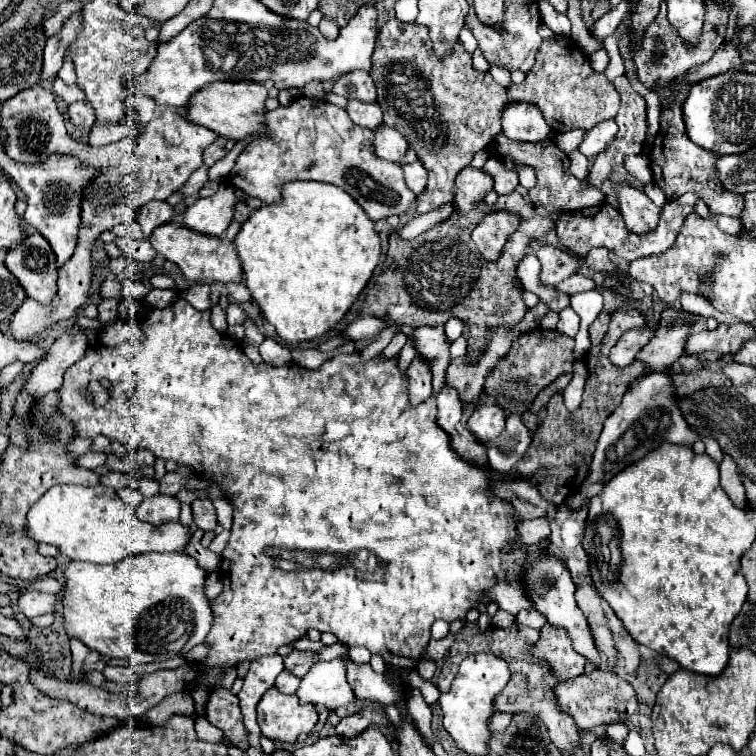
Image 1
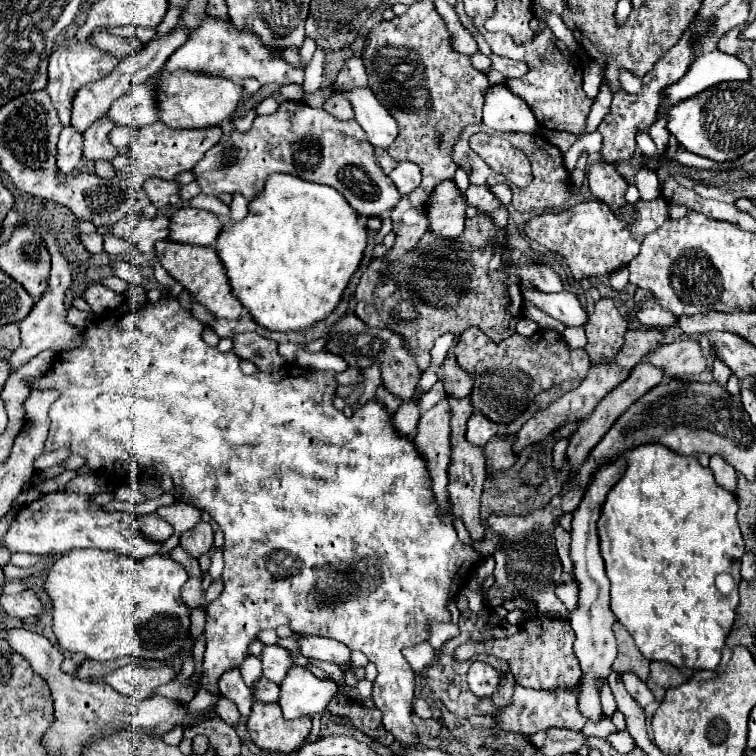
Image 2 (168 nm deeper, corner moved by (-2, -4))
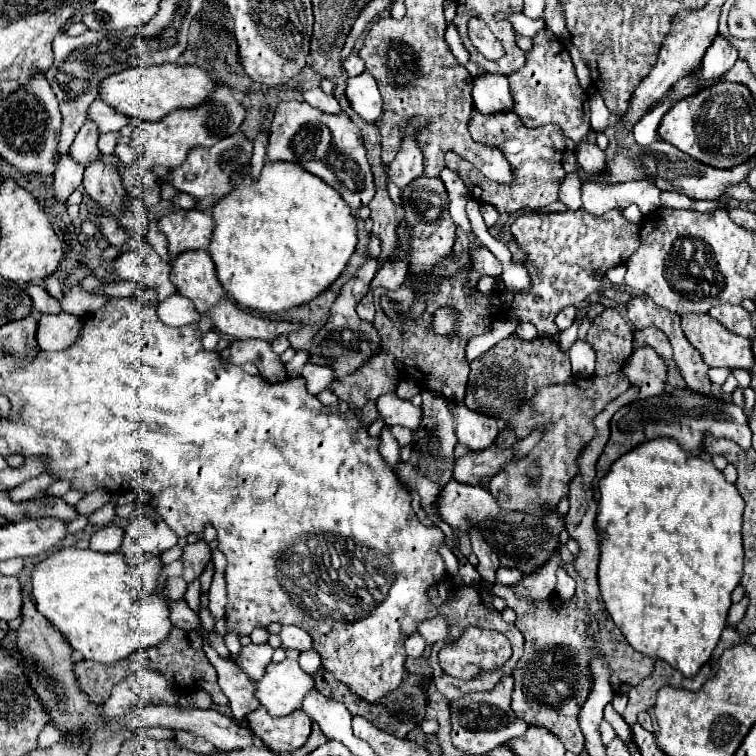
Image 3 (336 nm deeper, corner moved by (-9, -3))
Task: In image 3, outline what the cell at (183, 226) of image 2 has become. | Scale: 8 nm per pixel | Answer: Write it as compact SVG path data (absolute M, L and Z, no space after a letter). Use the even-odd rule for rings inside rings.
M179 209L159 219L159 231L167 237L167 249L171 255L185 251L207 249L211 241L211 215L197 209Z

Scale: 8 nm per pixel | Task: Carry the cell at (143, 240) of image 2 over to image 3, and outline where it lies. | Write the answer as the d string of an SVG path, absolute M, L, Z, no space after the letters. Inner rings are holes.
M143 243L143 247L135 251L121 253L113 261L113 271L125 281L137 281L139 285L155 289L159 301L175 293L175 285L169 281L171 265L167 265L149 243Z

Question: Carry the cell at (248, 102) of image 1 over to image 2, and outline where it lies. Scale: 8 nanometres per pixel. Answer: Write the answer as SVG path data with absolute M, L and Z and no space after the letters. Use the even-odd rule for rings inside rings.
M174 72L160 80L160 120L170 128L212 128L234 116L244 98L244 86L220 76L200 72Z

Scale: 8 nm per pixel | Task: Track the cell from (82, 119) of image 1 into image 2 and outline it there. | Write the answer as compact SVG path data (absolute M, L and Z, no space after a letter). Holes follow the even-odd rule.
M72 124L64 126L58 140L58 168L62 172L68 174L78 168L82 160L82 146L84 146L84 134L76 130Z

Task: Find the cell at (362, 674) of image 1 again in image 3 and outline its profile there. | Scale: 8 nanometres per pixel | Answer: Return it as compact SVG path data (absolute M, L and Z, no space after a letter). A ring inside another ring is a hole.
M293 625L281 627L279 637L281 637L281 643L283 643L285 647L297 649L297 651L311 649L311 637L307 635L307 631L303 631L303 629L299 629L299 627L293 627Z

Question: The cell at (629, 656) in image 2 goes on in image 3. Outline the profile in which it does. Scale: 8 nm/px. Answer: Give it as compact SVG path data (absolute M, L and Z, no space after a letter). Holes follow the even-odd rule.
M629 387L611 407L605 407L603 413L595 417L595 429L597 435L593 443L581 453L579 457L579 475L571 481L569 489L569 513L565 517L565 527L569 535L579 543L579 555L575 557L573 571L567 571L575 581L575 597L569 601L559 599L553 594L549 603L547 601L531 601L527 597L521 597L515 593L509 585L501 585L495 581L493 595L505 599L507 607L511 607L517 613L515 625L525 637L525 649L519 657L511 677L515 679L511 709L513 713L523 719L529 725L547 727L557 739L563 741L567 751L579 753L585 745L583 735L579 733L579 709L583 707L589 691L591 691L591 671L589 671L589 659L595 653L601 653L607 659L607 665L611 669L611 685L617 695L627 693L635 683L641 683L647 675L651 675L655 661L651 657L645 657L637 653L627 639L623 639L621 631L611 623L601 599L599 599L599 585L597 585L597 561L599 561L599 541L595 531L595 515L597 515L597 503L593 499L593 479L595 479L595 463L609 439L609 421L611 415L635 401L635 387Z

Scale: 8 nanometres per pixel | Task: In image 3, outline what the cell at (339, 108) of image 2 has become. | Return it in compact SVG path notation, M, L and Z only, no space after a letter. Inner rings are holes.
M321 87L303 91L303 99L305 99L309 105L313 105L313 107L317 107L317 109L321 109L321 111L327 111L327 113L339 113L339 111L341 111L339 101L335 101L333 95L323 93Z

